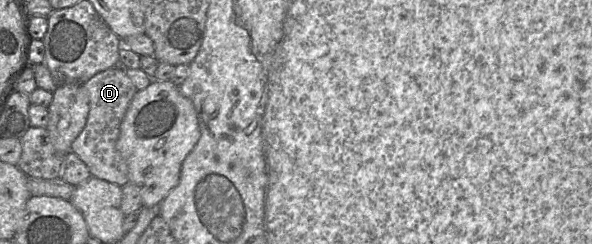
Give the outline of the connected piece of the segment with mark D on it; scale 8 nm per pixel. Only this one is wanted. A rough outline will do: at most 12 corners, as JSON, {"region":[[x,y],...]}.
{"region":[[121,65],[84,85],[89,113],[70,150],[91,177],[130,180],[117,150],[137,89]]}

